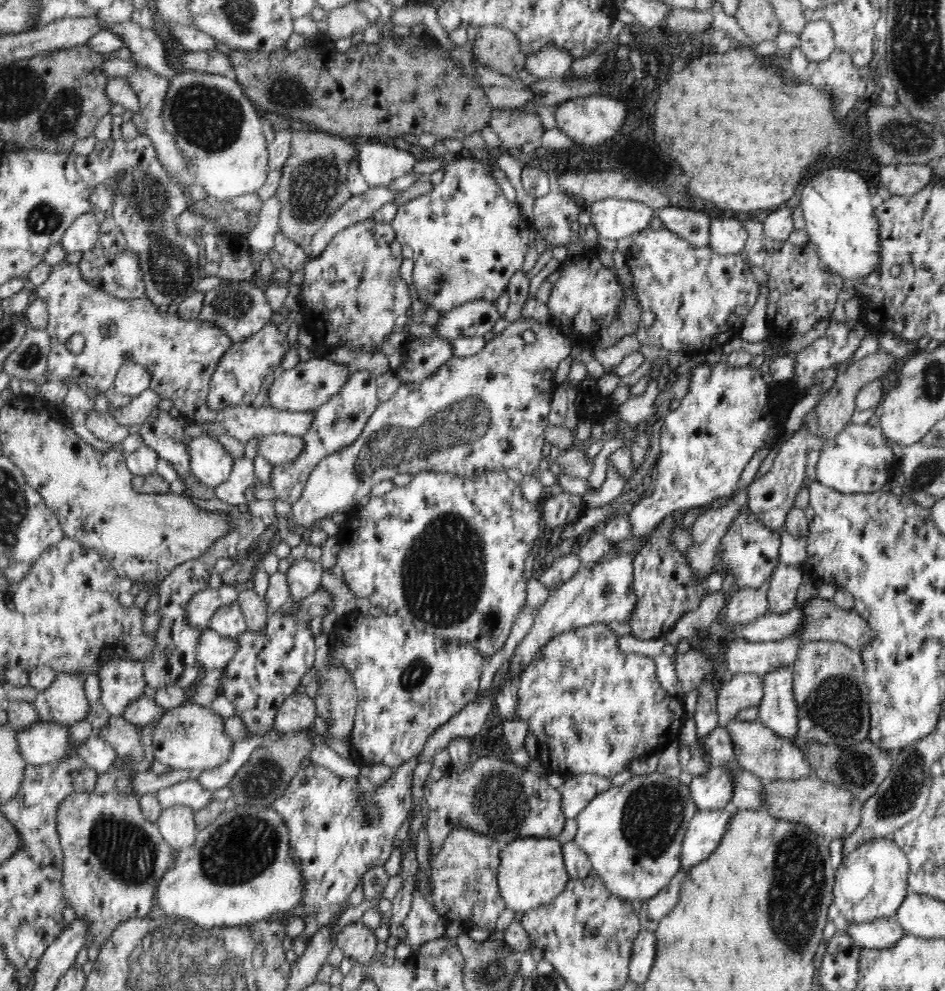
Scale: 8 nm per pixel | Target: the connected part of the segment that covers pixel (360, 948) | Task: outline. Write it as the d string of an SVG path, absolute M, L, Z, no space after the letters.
M361 919L350 922L336 934L335 944L344 951L346 957L360 963L367 963L377 952L374 929L367 928Z

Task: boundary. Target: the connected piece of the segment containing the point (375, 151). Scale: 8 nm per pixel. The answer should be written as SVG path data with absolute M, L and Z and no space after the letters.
M369 139L357 141L356 149L358 168L370 187L388 186L392 180L412 172L420 159L392 143L372 143Z

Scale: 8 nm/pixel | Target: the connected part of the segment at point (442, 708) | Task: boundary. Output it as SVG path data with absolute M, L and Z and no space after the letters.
M354 610L340 615L328 634L328 640L330 654L343 664L358 691L354 726L349 739L352 756L361 762L385 764L392 768L416 758L434 730L454 718L464 706L474 702L474 698L479 696L482 665L488 662L468 642L449 639L449 645L445 647L446 638L418 630L402 617L386 613L373 617Z

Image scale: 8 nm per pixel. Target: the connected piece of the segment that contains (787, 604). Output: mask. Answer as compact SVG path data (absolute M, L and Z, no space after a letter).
M779 563L774 569L767 589L767 610L774 614L786 614L796 603L796 591L799 590L804 572L802 566L790 566Z

